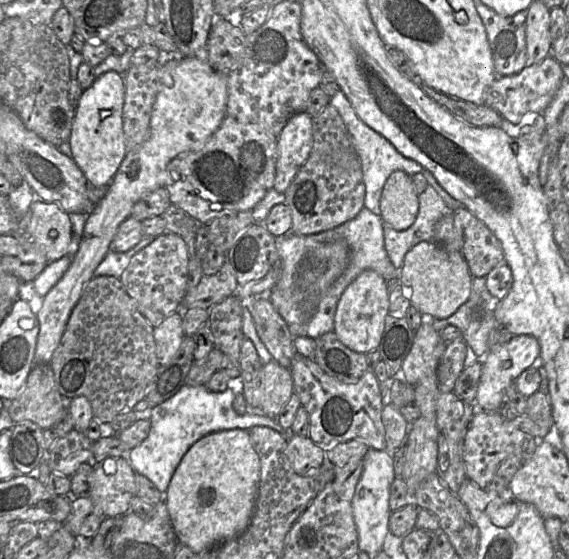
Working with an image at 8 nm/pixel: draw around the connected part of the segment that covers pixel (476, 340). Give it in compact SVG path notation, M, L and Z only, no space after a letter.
M473 277L472 293L468 301L448 318L431 320L432 327L438 332L449 325L457 327L480 360L488 352L490 332L498 323L492 313L493 301L488 297L485 278Z

